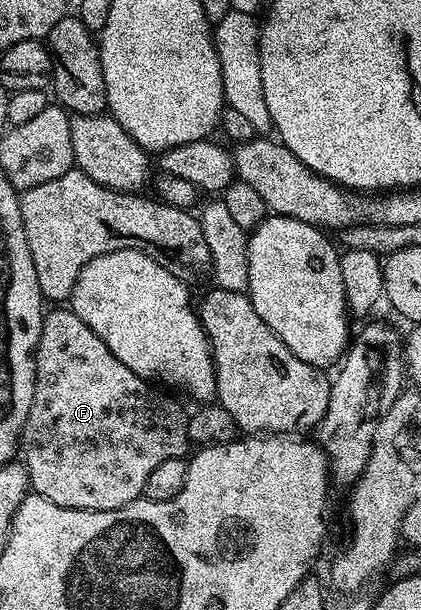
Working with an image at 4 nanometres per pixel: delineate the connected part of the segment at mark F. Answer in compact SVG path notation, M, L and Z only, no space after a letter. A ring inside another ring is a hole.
M54 308L51 310L54 311L51 314L49 311L43 317L40 340L38 341L38 347L34 350L32 408L28 412L25 424L22 425L20 439L20 458L30 476L30 489L40 497L52 500L52 504L72 508L73 510L115 510L116 508L124 508L136 501L137 498L145 495L148 476L152 476L152 472L158 465L164 464L164 460L187 457L186 449L191 449L192 446L188 436L187 411L182 411L182 406L176 399L162 399L156 391L150 390L151 383L147 379L136 376L136 372L132 372L132 368L124 368L124 364L120 364L120 360L116 360L116 356L112 356L108 344L104 344L104 340L100 340L100 336L96 336L96 332L92 332L92 328L88 328L88 324L84 324L84 320L80 320L80 316L76 316L73 310L69 308Z

